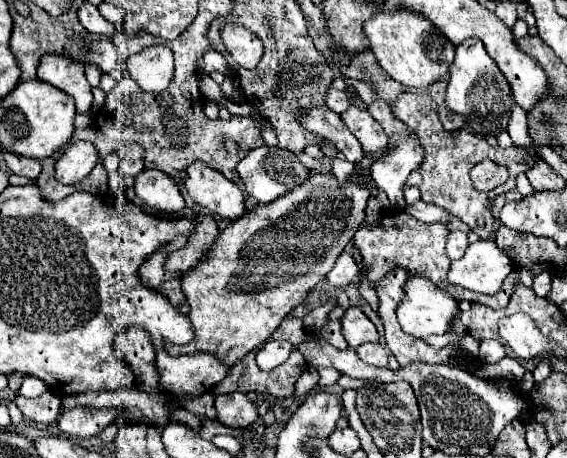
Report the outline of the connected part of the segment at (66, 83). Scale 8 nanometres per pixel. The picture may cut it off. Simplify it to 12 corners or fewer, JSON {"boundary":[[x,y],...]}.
{"boundary":[[41,58],[37,78],[73,96],[79,114],[93,104],[81,64]]}

